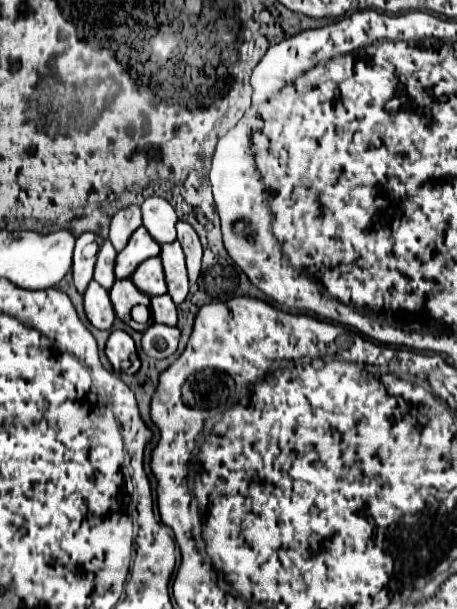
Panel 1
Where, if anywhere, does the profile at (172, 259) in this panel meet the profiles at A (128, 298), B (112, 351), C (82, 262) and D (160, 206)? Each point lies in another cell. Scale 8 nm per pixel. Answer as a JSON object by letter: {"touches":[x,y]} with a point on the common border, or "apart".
{"A":"apart","B":"apart","C":"apart","D":{"touches":[169,242]}}

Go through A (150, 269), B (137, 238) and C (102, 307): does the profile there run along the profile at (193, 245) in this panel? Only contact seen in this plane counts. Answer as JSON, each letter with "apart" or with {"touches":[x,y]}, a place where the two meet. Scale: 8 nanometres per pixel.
{"A":"apart","B":"apart","C":"apart"}

